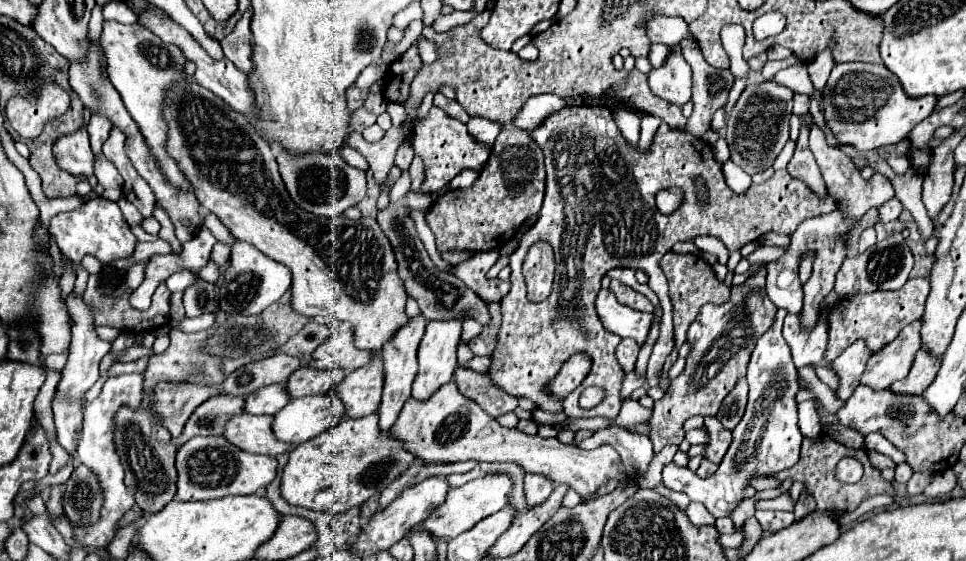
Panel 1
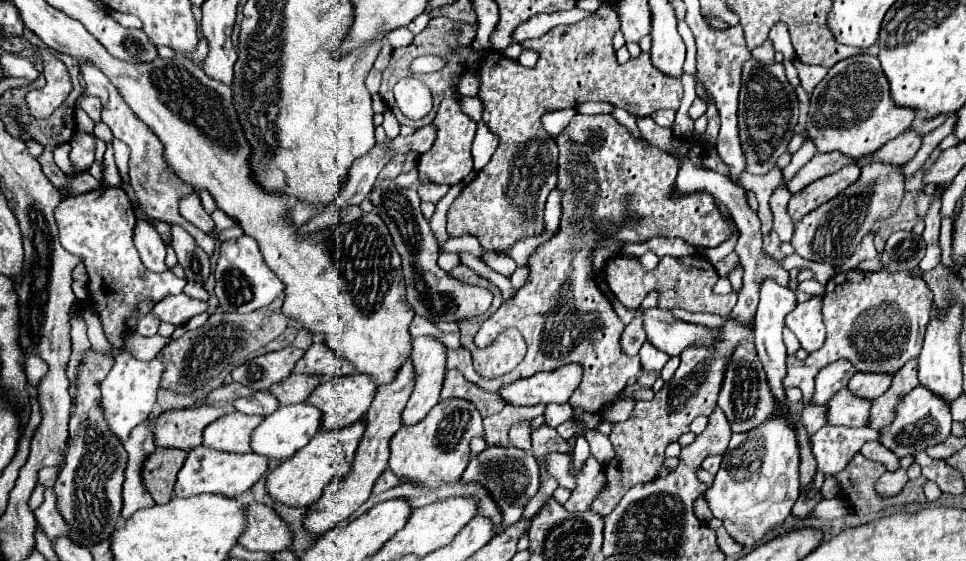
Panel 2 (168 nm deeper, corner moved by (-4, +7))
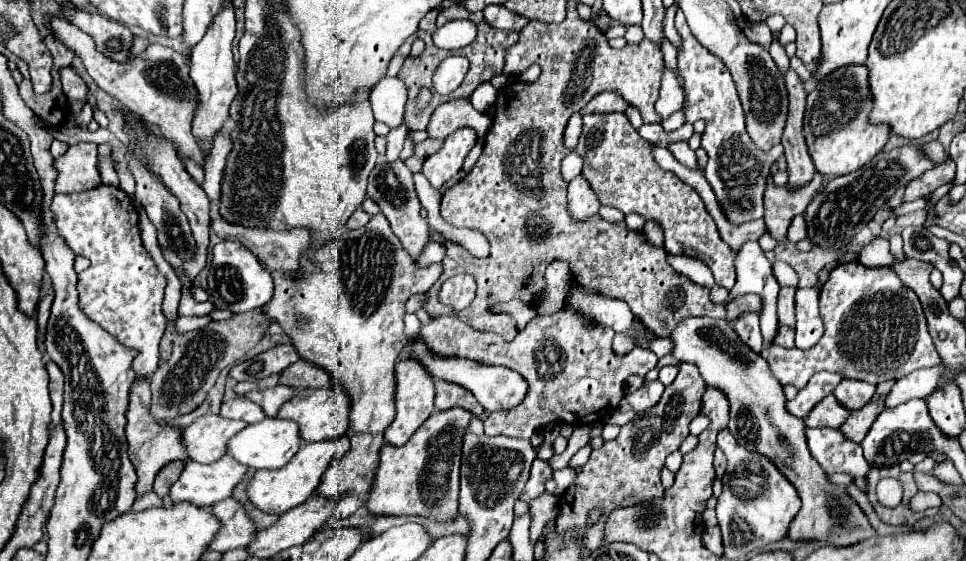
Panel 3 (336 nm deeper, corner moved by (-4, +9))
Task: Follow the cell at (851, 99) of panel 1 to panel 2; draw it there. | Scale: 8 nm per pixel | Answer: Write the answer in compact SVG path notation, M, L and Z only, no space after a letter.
M853 55L835 63L811 93L807 135L815 139L819 153L839 151L849 157L863 157L907 131L913 119L915 109L895 105L889 79L879 59L871 55Z

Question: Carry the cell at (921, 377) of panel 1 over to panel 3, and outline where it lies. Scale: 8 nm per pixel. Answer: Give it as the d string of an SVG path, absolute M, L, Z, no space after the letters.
M891 381L891 383L879 383L875 395L871 397L871 401L869 401L865 407L853 411L853 413L847 417L847 421L843 423L843 427L839 427L839 431L841 431L847 439L851 439L851 441L855 441L855 443L861 443L861 439L867 435L871 423L875 421L875 415L879 415L879 413L883 411L883 399L887 397L887 391L891 391L893 383L895 383L895 381Z

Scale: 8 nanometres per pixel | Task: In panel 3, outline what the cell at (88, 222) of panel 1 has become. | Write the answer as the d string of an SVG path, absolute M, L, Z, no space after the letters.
M99 185L83 193L57 193L51 209L67 245L91 261L89 269L79 273L77 281L81 311L119 343L137 349L135 373L137 377L151 377L159 363L159 341L167 325L161 311L167 279L157 271L151 253L141 241L133 201L119 187Z

